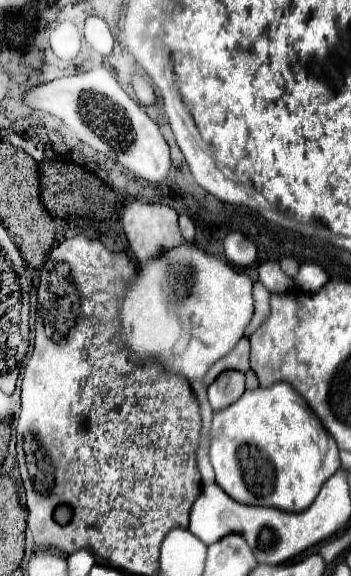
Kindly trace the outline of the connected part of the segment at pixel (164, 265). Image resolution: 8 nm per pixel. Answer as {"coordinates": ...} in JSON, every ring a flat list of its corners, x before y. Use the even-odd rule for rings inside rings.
{"coordinates":[[184,243,176,249,168,249,160,257,152,257,142,267,136,269,136,275,126,285,122,303,120,303,120,321,122,321,122,339,126,341,126,349,136,353,140,359,156,359,168,369,168,373,184,375,192,389,196,391,200,403,206,407,206,385,204,373,228,355,234,345,242,339,246,325,250,323,254,313,252,299,252,281,246,273,236,271,218,255,202,251,196,243]]}

